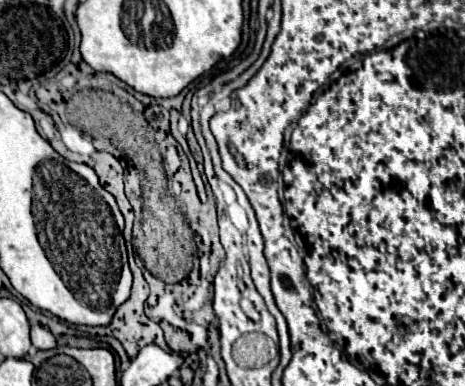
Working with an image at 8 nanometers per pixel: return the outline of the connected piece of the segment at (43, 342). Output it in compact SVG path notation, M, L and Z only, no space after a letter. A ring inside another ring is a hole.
M40 324L30 328L30 336L32 336L32 344L34 344L38 350L52 350L52 348L56 348L56 338L54 338L54 334L52 334L48 328L40 326Z

